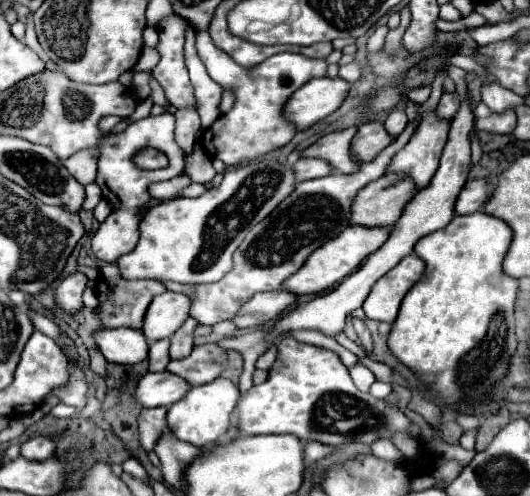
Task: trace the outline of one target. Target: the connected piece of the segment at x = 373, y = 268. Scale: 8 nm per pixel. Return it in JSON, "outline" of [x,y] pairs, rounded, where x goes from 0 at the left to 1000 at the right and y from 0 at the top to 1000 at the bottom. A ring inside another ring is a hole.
{"outline":[[[877,200],[870,208],[870,220],[862,224],[862,232],[851,244],[847,280],[843,280],[843,292],[836,300],[828,341],[821,345],[809,377],[798,377],[779,397],[779,405],[764,417],[757,442],[738,462],[738,474],[726,486],[726,494],[719,502],[711,502],[711,510],[704,510],[670,550],[651,558],[628,587],[621,587],[613,595],[602,595],[587,607],[564,611],[553,627],[545,627],[534,643],[526,643],[519,651],[519,659],[508,667],[511,675],[530,675],[530,671],[542,671],[542,667],[553,667],[553,663],[594,663],[594,667],[606,667],[617,679],[628,679],[628,675],[643,671],[655,635],[685,615],[685,607],[692,603],[704,571],[711,563],[719,563],[734,542],[742,542],[760,518],[779,510],[779,498],[794,478],[802,478],[817,466],[828,466],[832,458],[840,458],[855,442],[862,393],[874,381],[874,373],[881,365],[881,353],[885,353],[885,341],[889,341],[889,300],[885,300],[889,264],[892,264],[892,220],[889,220],[885,200]]]}

